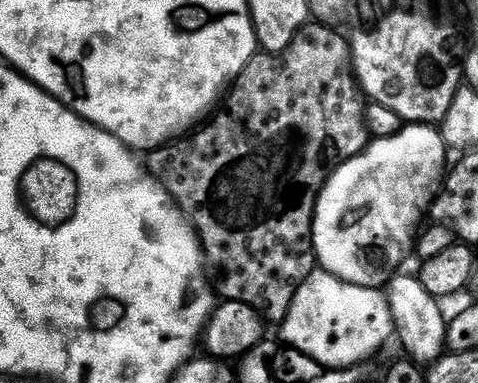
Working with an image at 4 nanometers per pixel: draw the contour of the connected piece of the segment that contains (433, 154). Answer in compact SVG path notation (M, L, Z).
M407 125L398 131L395 135L391 135L388 139L375 139L368 142L367 147L355 158L350 159L348 163L342 163L341 166L334 168L327 176L327 183L323 186L321 202L315 208L315 220L311 226L311 244L315 246L315 257L318 266L324 271L333 273L341 281L352 283L353 285L361 285L362 287L373 287L376 289L386 288L386 283L395 275L395 270L412 257L416 250L417 236L420 234L421 226L419 222L423 219L423 214L432 210L433 204L441 190L441 184L445 179L445 172L448 170L447 155L449 148L443 142L443 136L434 126L431 125Z

